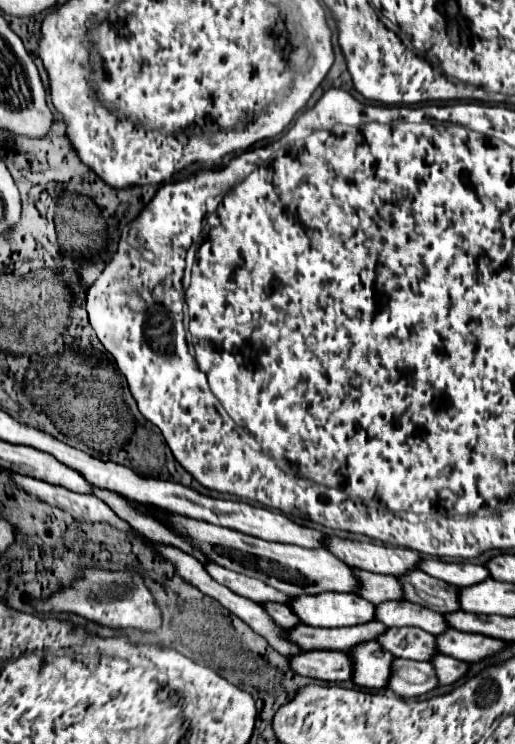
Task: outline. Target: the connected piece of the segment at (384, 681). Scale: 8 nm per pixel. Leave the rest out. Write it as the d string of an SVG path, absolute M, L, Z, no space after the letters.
M379 642L359 644L351 652L353 658L353 682L367 690L385 690L391 678L391 664L395 656L387 652Z

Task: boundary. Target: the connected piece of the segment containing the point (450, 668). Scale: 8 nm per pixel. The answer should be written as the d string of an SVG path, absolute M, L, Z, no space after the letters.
M435 656L433 660L433 666L435 666L435 672L437 672L437 678L439 678L439 684L447 686L447 684L453 684L457 682L459 678L463 678L469 670L469 664L467 662L461 662L457 658L451 658L451 656Z

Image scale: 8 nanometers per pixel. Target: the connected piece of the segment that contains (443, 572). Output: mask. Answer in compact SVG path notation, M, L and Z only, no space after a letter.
M427 558L419 564L419 568L429 576L435 576L447 584L455 584L459 588L473 586L489 578L485 566L477 566L471 562L445 562L439 558Z

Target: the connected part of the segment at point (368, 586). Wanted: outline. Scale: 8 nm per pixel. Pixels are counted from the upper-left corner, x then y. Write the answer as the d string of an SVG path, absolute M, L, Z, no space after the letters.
M357 570L357 576L359 596L371 604L381 604L383 600L403 600L403 588L395 576L379 576L363 570Z

